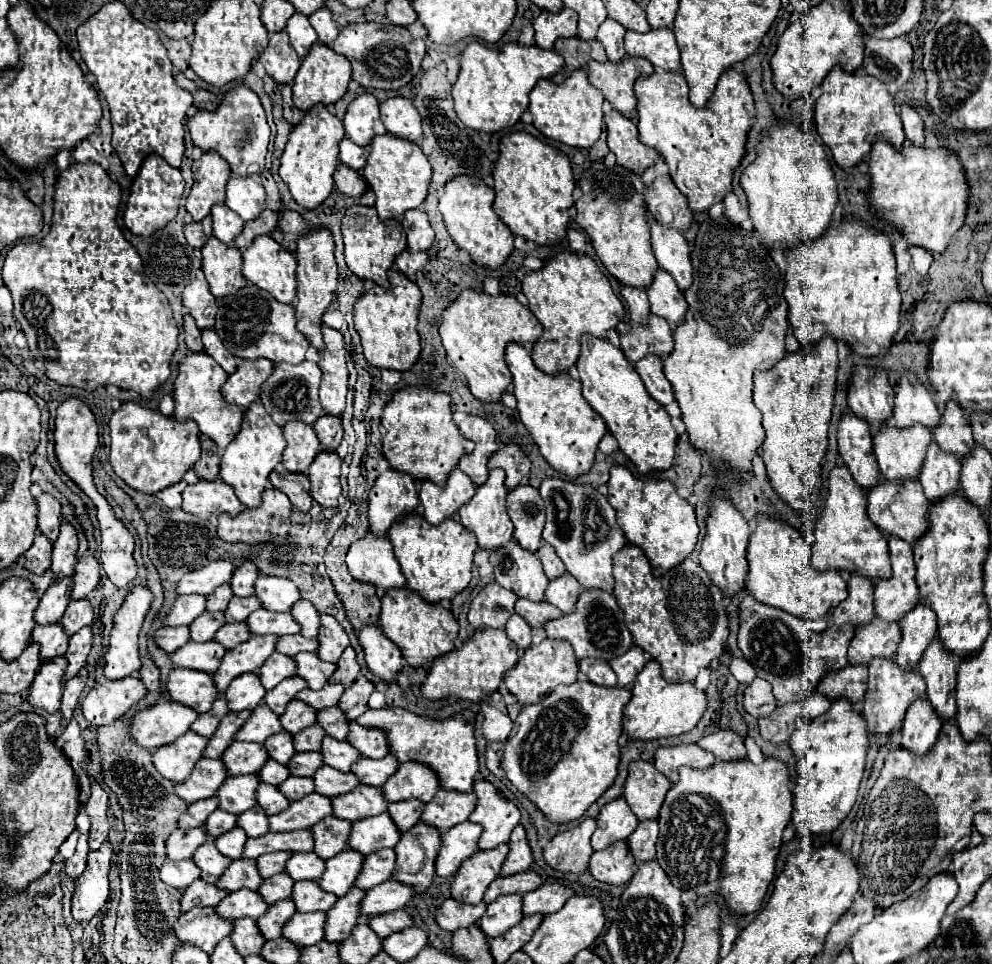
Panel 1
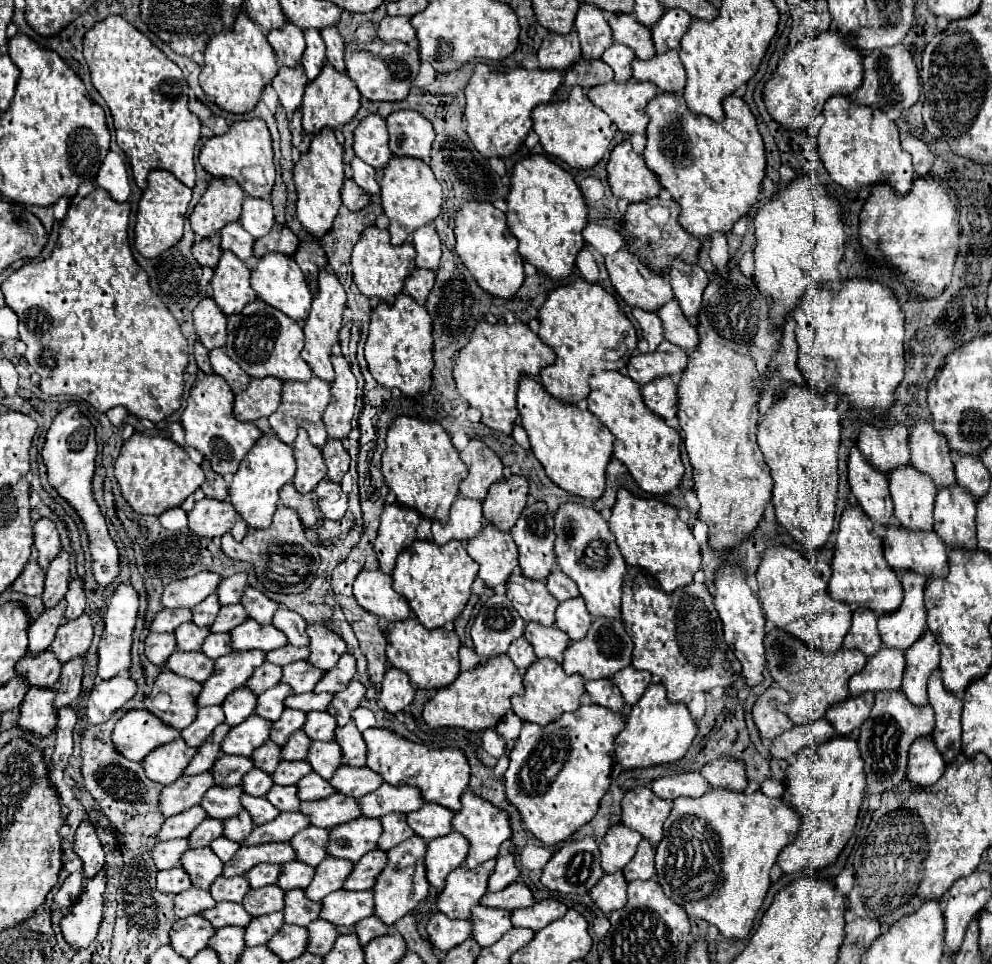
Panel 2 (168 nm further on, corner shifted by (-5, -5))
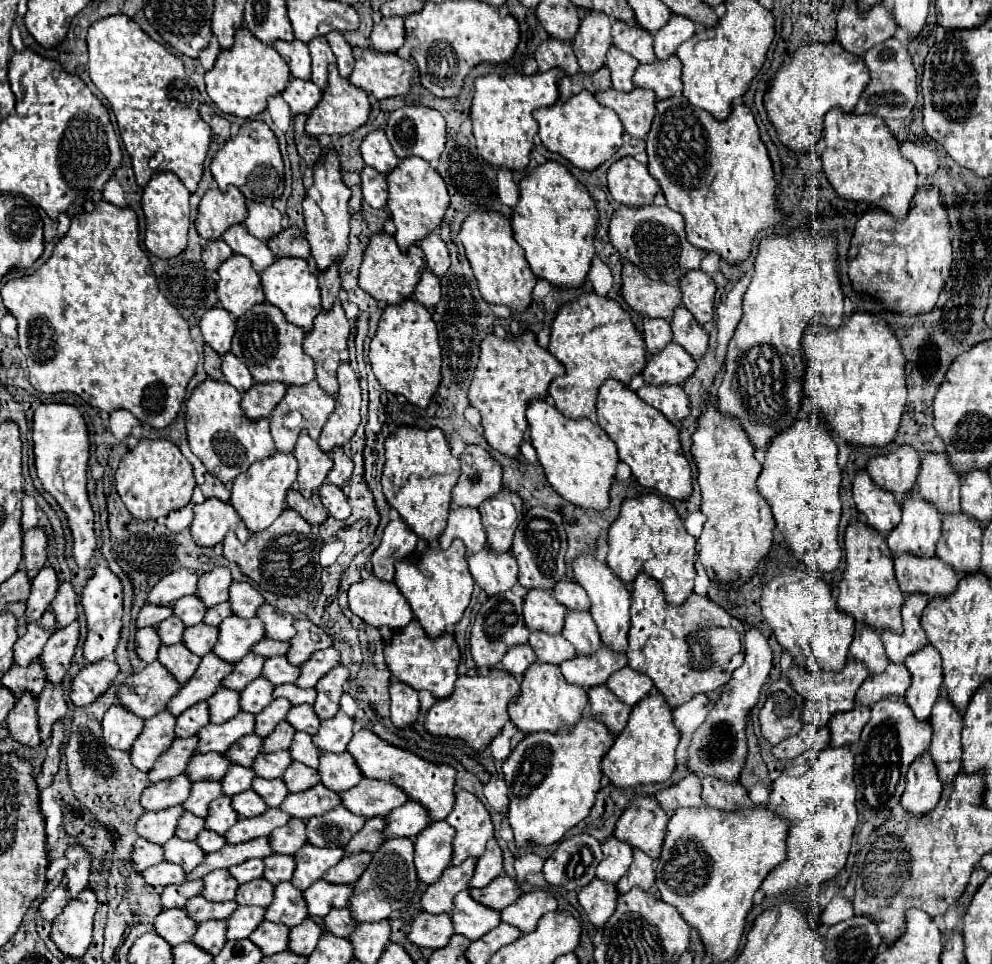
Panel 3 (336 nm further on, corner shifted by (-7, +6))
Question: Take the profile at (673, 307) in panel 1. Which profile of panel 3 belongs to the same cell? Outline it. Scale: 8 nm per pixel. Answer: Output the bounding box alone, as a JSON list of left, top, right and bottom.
[672,306,708,356]

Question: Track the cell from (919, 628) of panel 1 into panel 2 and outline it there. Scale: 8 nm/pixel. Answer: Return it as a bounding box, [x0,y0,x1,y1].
[902,631,940,707]

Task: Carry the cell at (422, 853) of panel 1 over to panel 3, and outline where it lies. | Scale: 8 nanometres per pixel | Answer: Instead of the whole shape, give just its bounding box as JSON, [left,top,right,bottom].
[350,838,418,922]

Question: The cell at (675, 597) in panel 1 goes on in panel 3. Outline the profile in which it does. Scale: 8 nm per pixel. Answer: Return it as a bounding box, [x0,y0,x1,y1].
[626,574,732,708]

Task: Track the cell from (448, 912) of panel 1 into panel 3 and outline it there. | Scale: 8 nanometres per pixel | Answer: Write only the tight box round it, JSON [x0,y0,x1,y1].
[408,912,452,948]

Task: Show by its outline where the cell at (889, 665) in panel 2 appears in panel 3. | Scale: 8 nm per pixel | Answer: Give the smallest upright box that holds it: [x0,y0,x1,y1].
[856,664,910,706]

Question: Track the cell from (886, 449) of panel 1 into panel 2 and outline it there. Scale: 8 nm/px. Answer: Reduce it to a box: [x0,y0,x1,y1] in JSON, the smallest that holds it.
[890,467,936,531]

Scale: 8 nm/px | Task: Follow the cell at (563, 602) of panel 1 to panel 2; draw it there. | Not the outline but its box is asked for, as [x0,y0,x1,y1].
[556,597,592,641]

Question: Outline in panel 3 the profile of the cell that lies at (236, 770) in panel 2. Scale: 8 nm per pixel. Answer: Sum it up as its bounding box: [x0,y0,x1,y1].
[186,752,232,782]

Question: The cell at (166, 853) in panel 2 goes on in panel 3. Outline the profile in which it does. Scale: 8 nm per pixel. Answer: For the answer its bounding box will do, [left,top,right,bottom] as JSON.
[132,838,164,872]

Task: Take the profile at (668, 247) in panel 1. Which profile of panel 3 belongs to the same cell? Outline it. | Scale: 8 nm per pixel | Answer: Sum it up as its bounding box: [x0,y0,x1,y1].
[680,270,714,324]

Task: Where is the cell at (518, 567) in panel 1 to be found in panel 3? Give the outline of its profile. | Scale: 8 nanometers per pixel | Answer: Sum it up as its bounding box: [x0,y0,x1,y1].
[524,588,566,634]

